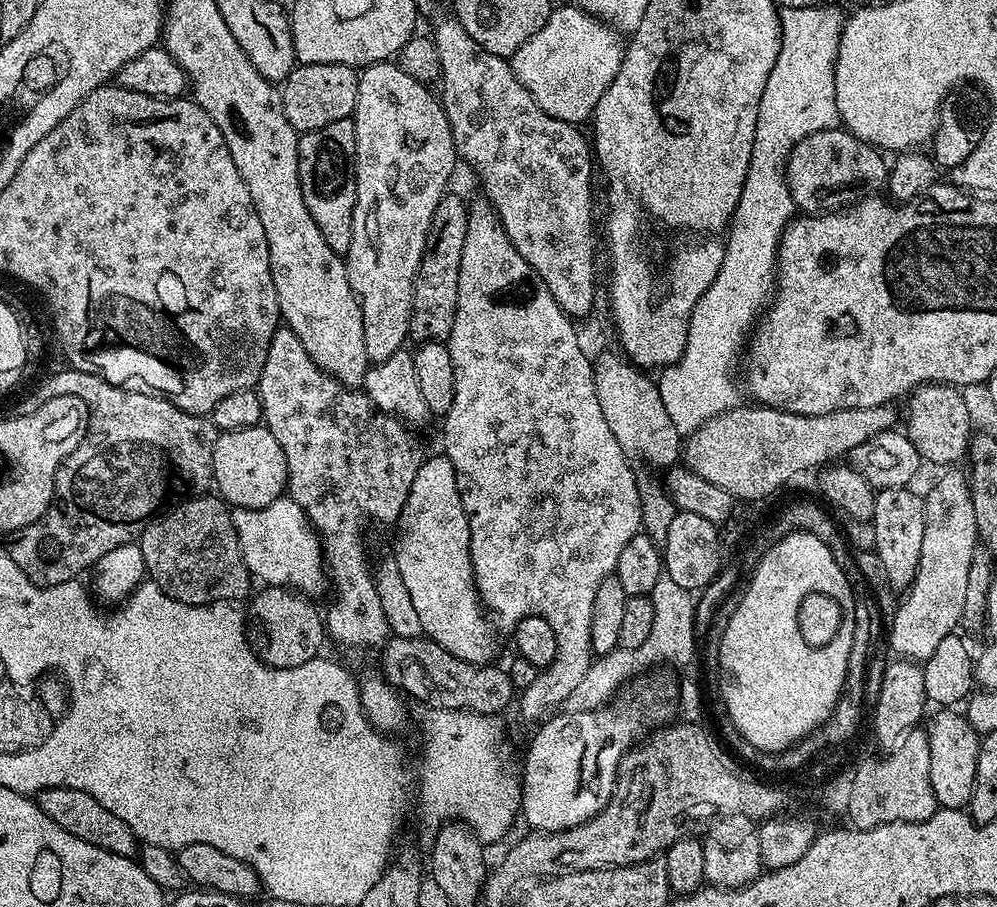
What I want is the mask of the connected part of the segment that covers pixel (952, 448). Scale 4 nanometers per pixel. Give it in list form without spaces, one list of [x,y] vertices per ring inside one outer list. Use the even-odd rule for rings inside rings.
[[[926,384],[911,393],[906,435],[914,442],[921,457],[932,464],[956,466],[968,455],[972,443],[972,412],[959,387],[950,384]]]

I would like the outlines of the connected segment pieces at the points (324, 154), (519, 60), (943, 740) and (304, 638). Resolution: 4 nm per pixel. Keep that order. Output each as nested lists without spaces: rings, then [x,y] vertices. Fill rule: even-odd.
[[[351,119],[339,120],[329,128],[300,136],[300,181],[306,206],[326,242],[341,254],[347,254],[356,244],[356,199],[360,196],[356,155],[362,152],[362,140],[352,123]]]
[[[556,6],[546,26],[511,56],[510,63],[522,86],[530,90],[546,114],[580,126],[587,116],[589,119],[595,113],[602,94],[606,94],[614,82],[625,53],[626,44],[621,33],[609,24],[589,16],[579,6]]]
[[[936,710],[932,721],[926,724],[930,742],[930,786],[934,786],[940,808],[959,808],[971,805],[974,782],[978,774],[978,750],[981,733],[970,726],[967,715],[960,710]]]
[[[264,586],[251,597],[250,632],[260,636],[258,652],[269,668],[293,668],[317,659],[326,641],[326,620],[307,600],[307,595],[288,586]],[[253,632],[253,633],[252,633]]]

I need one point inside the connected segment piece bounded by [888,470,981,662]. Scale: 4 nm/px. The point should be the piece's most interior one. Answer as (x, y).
(934, 604)

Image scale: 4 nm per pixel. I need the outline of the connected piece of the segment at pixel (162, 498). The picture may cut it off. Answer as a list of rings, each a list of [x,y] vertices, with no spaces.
[[[67,370],[58,376],[58,380],[64,383],[62,388],[65,393],[75,393],[104,417],[98,428],[98,456],[94,456],[94,464],[86,458],[72,456],[65,460],[56,486],[58,506],[35,525],[34,532],[40,535],[40,545],[25,560],[19,561],[29,580],[42,588],[73,583],[87,568],[95,569],[110,550],[139,541],[157,514],[163,514],[183,501],[205,495],[214,484],[214,461],[218,455],[218,431],[208,416],[183,412],[171,400],[148,390],[124,392],[128,390],[103,380],[93,372]]]

